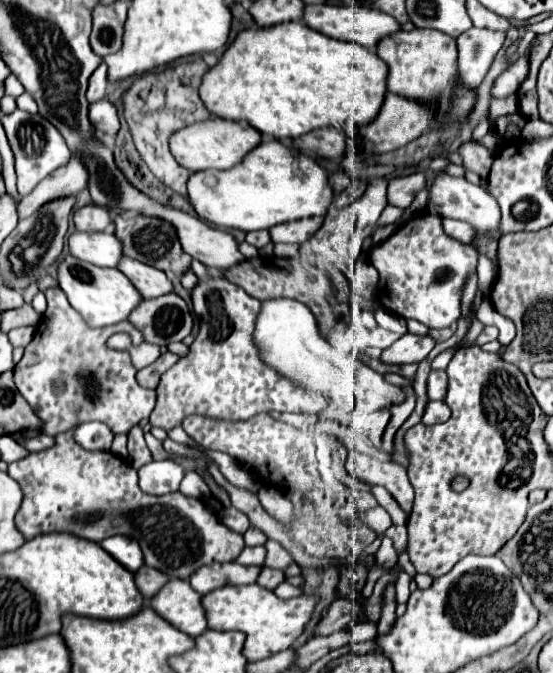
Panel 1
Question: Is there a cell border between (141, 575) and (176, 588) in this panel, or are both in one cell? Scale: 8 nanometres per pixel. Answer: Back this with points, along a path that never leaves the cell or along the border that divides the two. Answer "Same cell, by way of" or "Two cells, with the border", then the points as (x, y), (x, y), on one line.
Two cells, with the border (147, 602), (151, 601), (151, 598), (154, 598), (155, 594), (158, 594), (159, 590), (162, 590), (163, 586), (166, 586), (167, 582), (172, 579)

